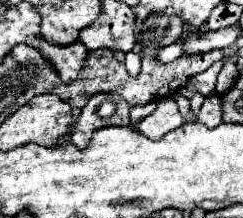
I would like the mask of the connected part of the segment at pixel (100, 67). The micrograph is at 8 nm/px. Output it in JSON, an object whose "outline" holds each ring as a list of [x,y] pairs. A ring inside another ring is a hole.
{"outline":[[[100,48],[100,50],[90,52],[88,58],[86,58],[86,68],[82,68],[80,78],[78,78],[78,88],[80,88],[78,96],[68,98],[66,102],[70,102],[74,108],[84,108],[92,94],[106,92],[106,94],[124,98],[130,106],[144,106],[148,102],[154,102],[158,98],[174,94],[182,84],[188,82],[188,78],[204,72],[208,66],[212,66],[214,62],[218,62],[222,58],[224,58],[222,50],[212,50],[212,52],[206,52],[206,54],[198,54],[198,56],[184,56],[184,58],[178,58],[174,62],[170,62],[170,64],[158,64],[152,56],[144,56],[140,74],[132,78],[132,76],[128,76],[124,64],[114,58],[112,50]]]}

